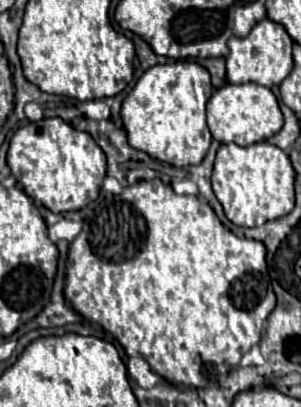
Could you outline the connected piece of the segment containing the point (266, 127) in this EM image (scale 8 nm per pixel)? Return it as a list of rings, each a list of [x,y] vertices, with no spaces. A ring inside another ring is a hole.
[[[225,84],[223,88],[215,90],[207,104],[207,126],[211,136],[219,144],[237,144],[249,146],[255,142],[269,140],[275,132],[281,130],[283,114],[279,110],[279,102],[273,92],[261,84]]]

